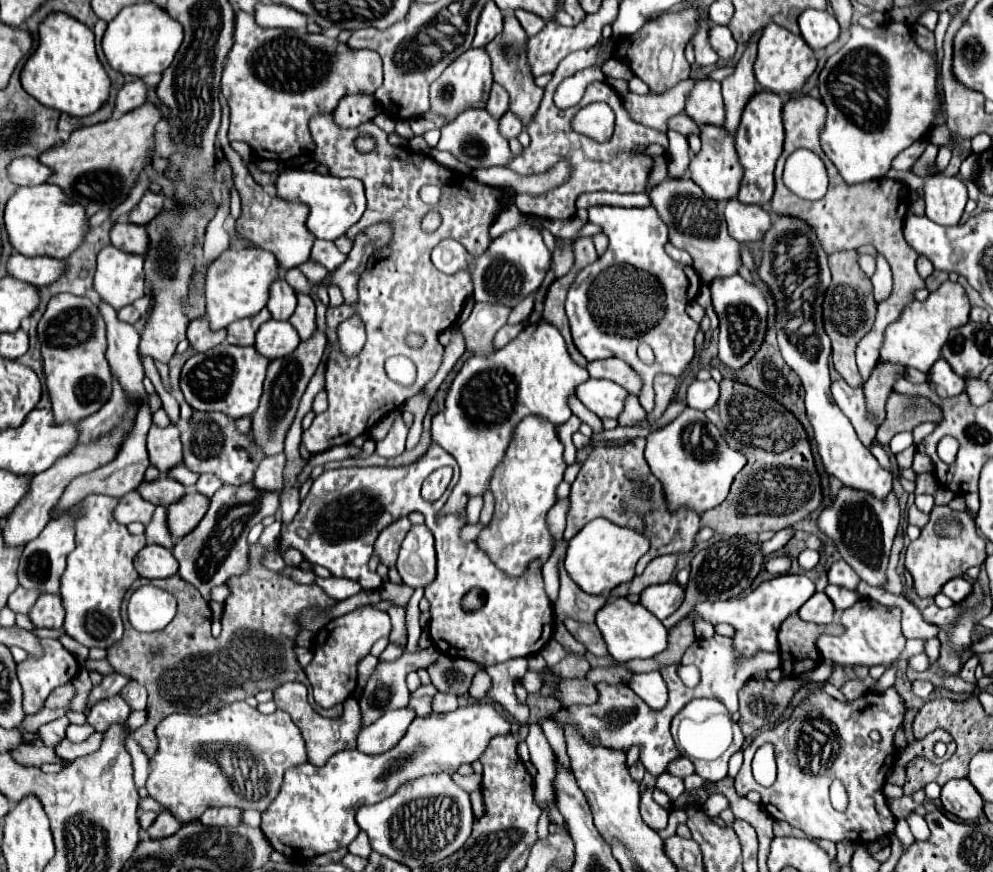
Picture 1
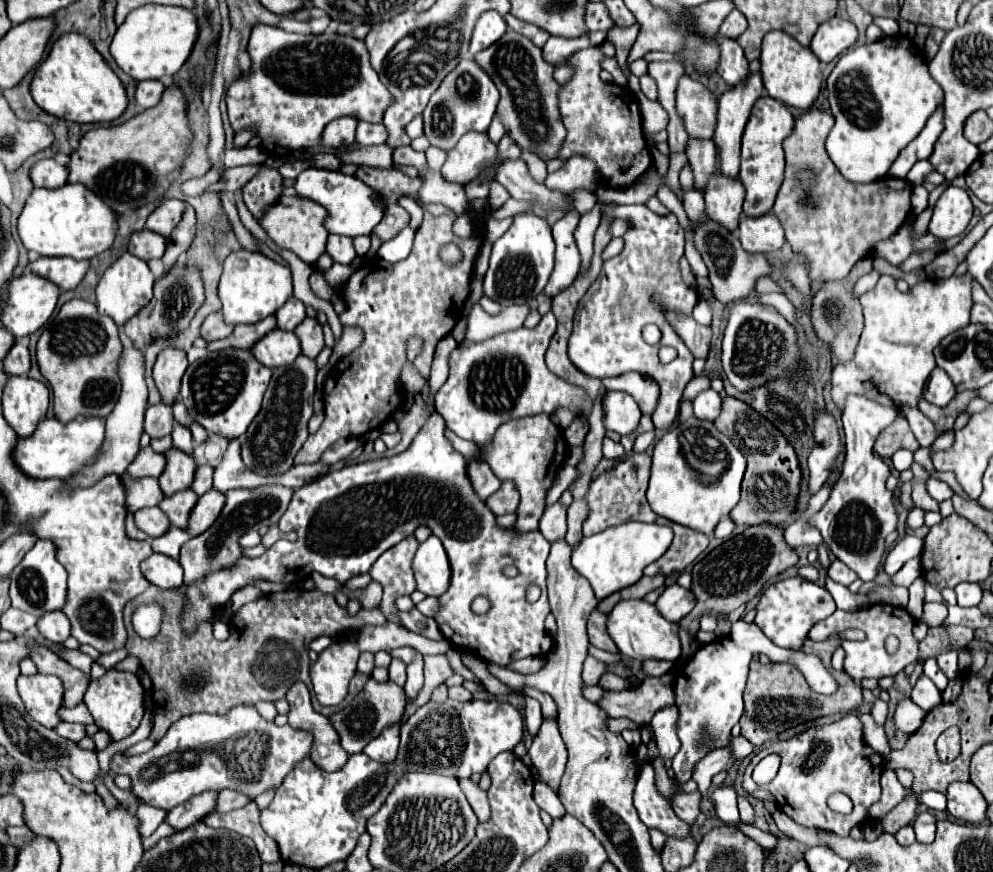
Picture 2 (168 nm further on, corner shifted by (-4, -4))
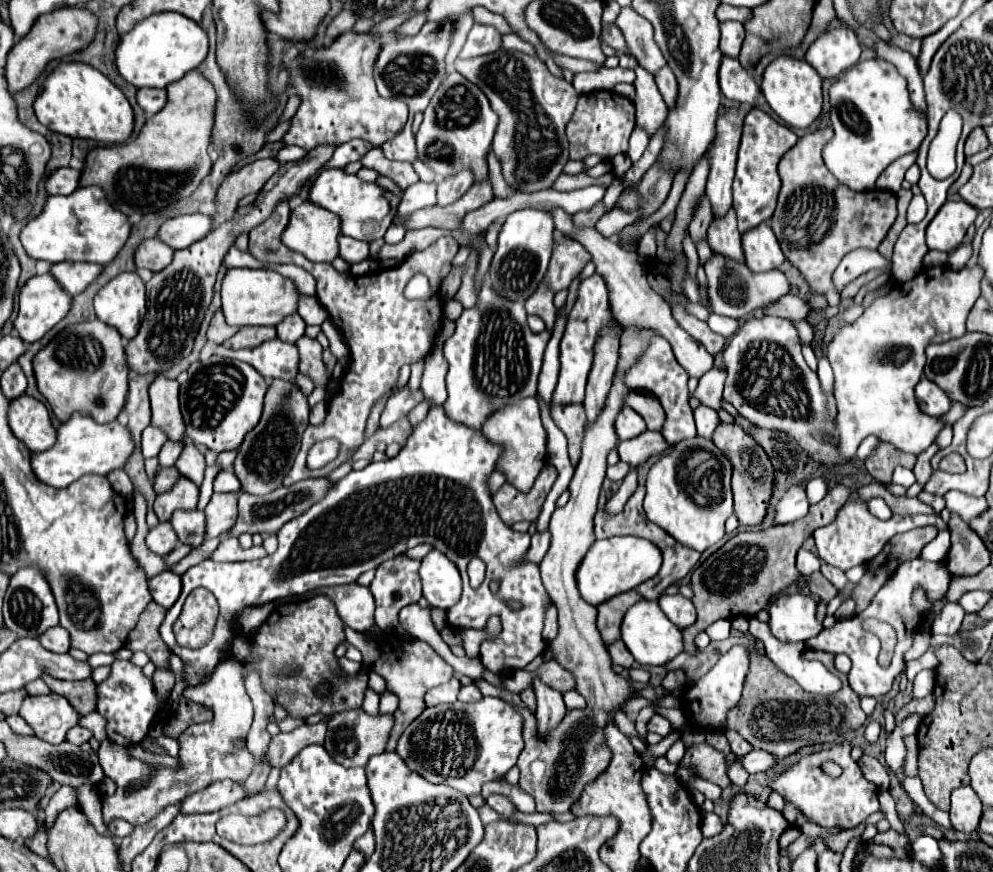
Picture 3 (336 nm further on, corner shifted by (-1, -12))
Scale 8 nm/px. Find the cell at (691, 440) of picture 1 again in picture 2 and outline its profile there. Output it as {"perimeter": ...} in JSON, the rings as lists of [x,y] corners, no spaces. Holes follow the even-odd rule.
{"perimeter":[[[693,416],[671,428],[655,444],[647,500],[657,516],[711,534],[717,522],[739,502],[745,468],[747,460],[733,442],[717,432],[711,422],[703,422]]]}

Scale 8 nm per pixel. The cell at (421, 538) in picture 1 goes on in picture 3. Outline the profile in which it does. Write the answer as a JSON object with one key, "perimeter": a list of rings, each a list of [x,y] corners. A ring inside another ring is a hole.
{"perimeter":[[[440,550],[426,554],[420,566],[422,594],[430,606],[448,610],[462,596],[462,580],[456,564]]]}

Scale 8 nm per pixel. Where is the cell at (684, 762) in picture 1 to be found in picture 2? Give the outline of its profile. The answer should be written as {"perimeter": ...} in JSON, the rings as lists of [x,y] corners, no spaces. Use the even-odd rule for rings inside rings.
{"perimeter":[[[727,748],[713,750],[707,756],[703,756],[703,760],[699,760],[693,770],[693,780],[697,782],[699,792],[707,794],[711,788],[711,778],[721,770],[729,770],[731,764],[733,762],[731,762],[731,754],[727,752]]]}

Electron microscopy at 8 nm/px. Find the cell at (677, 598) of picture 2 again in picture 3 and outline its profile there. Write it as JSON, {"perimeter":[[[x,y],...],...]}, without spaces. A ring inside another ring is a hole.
{"perimeter":[[[676,594],[676,596],[662,596],[660,598],[660,608],[670,618],[670,622],[674,622],[680,630],[684,630],[684,628],[688,628],[690,624],[696,622],[694,604],[688,598],[680,596],[680,594]]]}

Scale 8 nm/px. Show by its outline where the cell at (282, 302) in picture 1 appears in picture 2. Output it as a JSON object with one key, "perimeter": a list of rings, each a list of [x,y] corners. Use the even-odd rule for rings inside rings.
{"perimeter":[[[291,296],[279,310],[277,310],[277,328],[281,330],[295,330],[295,326],[305,318],[305,304]]]}

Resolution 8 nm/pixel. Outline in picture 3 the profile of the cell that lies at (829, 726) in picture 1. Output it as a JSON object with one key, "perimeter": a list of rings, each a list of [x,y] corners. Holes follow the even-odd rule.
{"perimeter":[[[836,744],[830,750],[822,750],[810,756],[804,756],[798,764],[794,764],[788,772],[784,772],[774,782],[774,792],[782,794],[786,800],[794,802],[802,808],[804,816],[824,828],[856,828],[860,822],[864,822],[872,812],[880,810],[878,804],[878,788],[864,780],[858,764],[850,758],[850,744]],[[832,760],[842,768],[842,774],[838,778],[828,776],[822,770],[822,764]]]}

